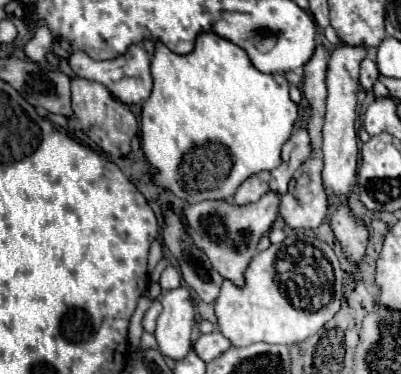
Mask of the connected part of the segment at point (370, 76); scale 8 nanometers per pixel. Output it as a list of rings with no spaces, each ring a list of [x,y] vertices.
[[[364,58],[362,60],[362,82],[360,82],[364,90],[372,90],[372,84],[378,80],[378,76],[380,72],[378,72],[376,62],[372,58]]]

